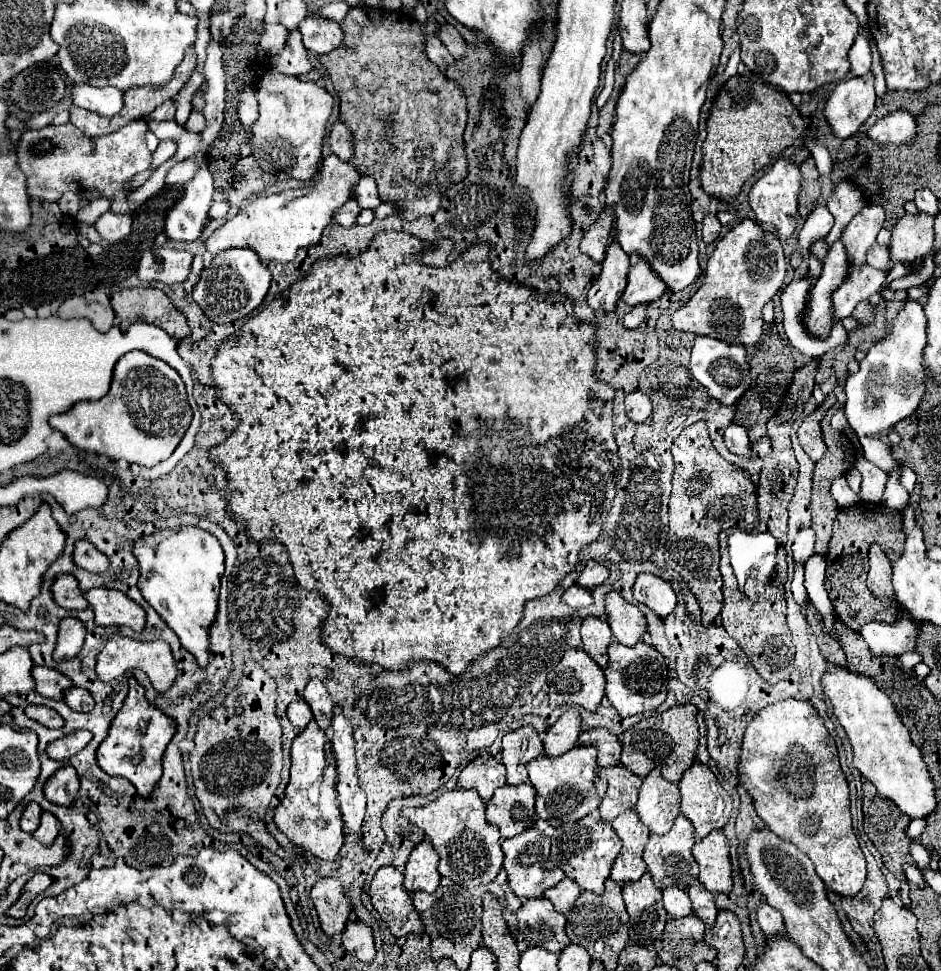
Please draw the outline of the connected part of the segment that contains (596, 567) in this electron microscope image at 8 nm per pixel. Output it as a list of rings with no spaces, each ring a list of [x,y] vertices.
[[[590,560],[586,564],[586,568],[580,572],[580,576],[578,576],[576,582],[582,582],[582,586],[586,586],[586,588],[594,588],[594,586],[602,584],[608,576],[610,576],[610,572],[600,562]]]

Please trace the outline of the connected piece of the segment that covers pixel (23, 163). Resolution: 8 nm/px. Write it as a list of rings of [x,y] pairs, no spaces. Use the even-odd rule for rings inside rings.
[[[140,118],[106,136],[86,136],[70,122],[22,132],[16,144],[16,158],[18,168],[28,180],[28,196],[42,198],[46,202],[58,202],[64,192],[100,190],[106,198],[114,198],[110,210],[130,214],[132,208],[126,202],[128,192],[124,192],[124,182],[150,168],[152,154],[146,148],[146,130],[148,124]]]

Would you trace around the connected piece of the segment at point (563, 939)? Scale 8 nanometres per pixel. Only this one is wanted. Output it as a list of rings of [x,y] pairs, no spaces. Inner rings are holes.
[[[544,896],[522,904],[516,918],[516,940],[526,946],[540,946],[548,952],[560,954],[570,944],[566,936],[566,918],[556,912]]]

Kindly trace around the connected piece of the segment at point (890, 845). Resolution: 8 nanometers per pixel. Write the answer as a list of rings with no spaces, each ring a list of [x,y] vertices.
[[[864,780],[864,798],[862,798],[862,812],[864,812],[864,832],[866,836],[872,840],[872,844],[876,846],[876,850],[880,852],[882,860],[884,860],[884,866],[898,878],[898,880],[904,880],[904,870],[902,870],[902,864],[908,862],[908,864],[914,864],[912,856],[910,856],[910,844],[912,840],[906,836],[906,826],[910,824],[910,820],[898,810],[898,806],[894,806],[894,802],[890,802],[888,798],[882,798],[874,786]]]

